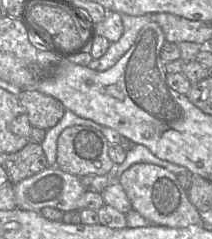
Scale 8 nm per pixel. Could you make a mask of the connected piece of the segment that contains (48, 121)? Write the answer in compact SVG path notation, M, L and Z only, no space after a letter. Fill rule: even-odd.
M22 89L17 98L26 108L32 127L48 130L54 127L65 113L61 101L35 89Z

